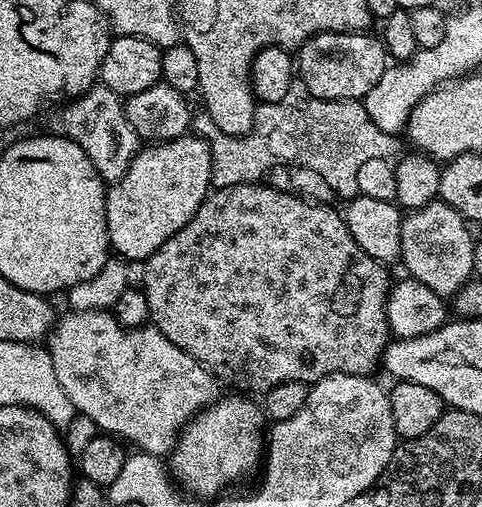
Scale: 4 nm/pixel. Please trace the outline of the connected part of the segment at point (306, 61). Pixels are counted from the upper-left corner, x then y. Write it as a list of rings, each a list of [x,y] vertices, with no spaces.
[[[371,32],[318,33],[305,41],[298,50],[298,77],[307,92],[331,101],[363,99],[382,79],[390,58],[383,40],[371,37]]]

